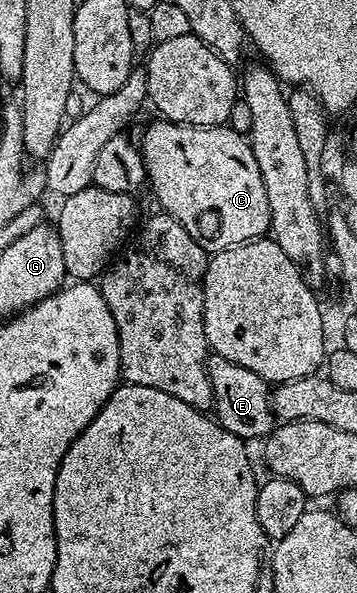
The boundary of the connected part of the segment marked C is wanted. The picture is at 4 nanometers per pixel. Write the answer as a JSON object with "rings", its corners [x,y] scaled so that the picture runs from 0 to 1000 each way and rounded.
{"rings":[[[445,206],[420,209],[403,221],[403,236],[389,236],[387,241],[392,260],[403,265],[409,309],[417,317],[426,314],[426,322],[437,327],[440,339],[448,341],[445,354],[457,361],[473,363],[476,368],[493,369],[499,379],[510,379],[510,386],[521,386],[521,393],[532,393],[532,400],[543,400],[543,406],[555,406],[555,413],[566,413],[566,420],[585,427],[630,423],[681,410],[703,410],[709,403],[748,398],[756,390],[756,339],[745,339],[745,312],[734,312],[734,292],[723,285],[723,272],[711,272],[706,245],[692,233],[636,211],[527,214],[515,207]]]}

